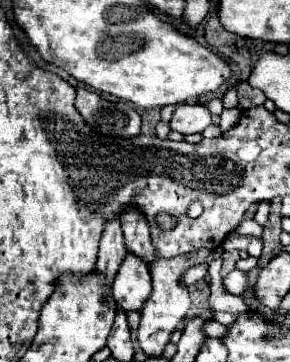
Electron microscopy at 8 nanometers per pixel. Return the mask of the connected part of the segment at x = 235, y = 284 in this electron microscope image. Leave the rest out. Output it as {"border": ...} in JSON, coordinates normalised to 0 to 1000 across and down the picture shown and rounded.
{"border":[[[807,743],[769,771],[769,787],[783,807],[834,818],[848,804],[852,776],[852,754]]]}

